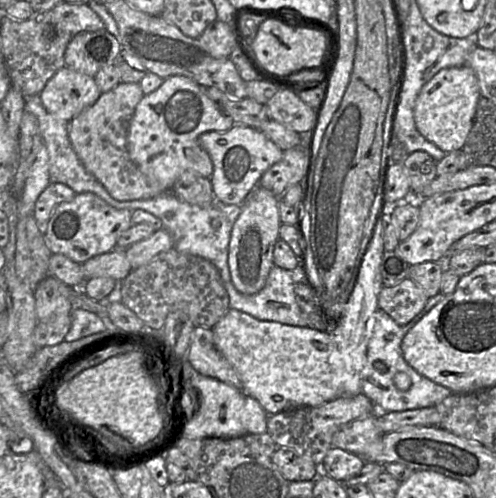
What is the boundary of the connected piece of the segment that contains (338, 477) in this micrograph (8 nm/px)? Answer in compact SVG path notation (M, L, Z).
M331 448L319 467L323 474L338 482L344 482L357 474L364 464L365 460L358 455L343 449Z

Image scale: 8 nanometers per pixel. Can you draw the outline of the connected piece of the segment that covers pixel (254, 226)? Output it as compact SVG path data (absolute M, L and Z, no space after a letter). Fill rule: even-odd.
M257 186L240 206L240 212L233 225L228 266L231 283L242 294L258 293L266 284L269 272L274 266L273 251L282 225L280 218L280 196Z

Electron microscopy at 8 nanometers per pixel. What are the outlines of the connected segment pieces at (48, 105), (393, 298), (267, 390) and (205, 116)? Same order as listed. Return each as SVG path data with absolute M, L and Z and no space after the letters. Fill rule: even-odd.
M65 66L47 82L39 97L47 112L70 122L93 105L101 93L93 77Z
M408 277L397 285L383 286L378 305L396 323L406 325L423 311L428 299L423 289Z
M229 309L212 328L214 342L220 353L236 371L243 391L255 398L268 415L286 409L316 407L338 397L338 379L332 371L334 341L326 331L310 327L292 326L275 321L259 320L245 312Z
M170 76L164 79L158 89L144 95L136 106L129 127L128 151L132 160L146 175L150 185L157 186L161 194L171 191L177 178L186 170L210 178L213 174L213 162L210 155L199 144L199 137L209 131L228 131L234 125L232 117L205 93L202 86L185 76Z

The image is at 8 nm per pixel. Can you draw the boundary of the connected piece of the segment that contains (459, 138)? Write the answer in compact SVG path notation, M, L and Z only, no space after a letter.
M468 65L440 70L423 86L416 100L414 117L418 131L446 153L462 150L473 127L480 97L477 76Z

